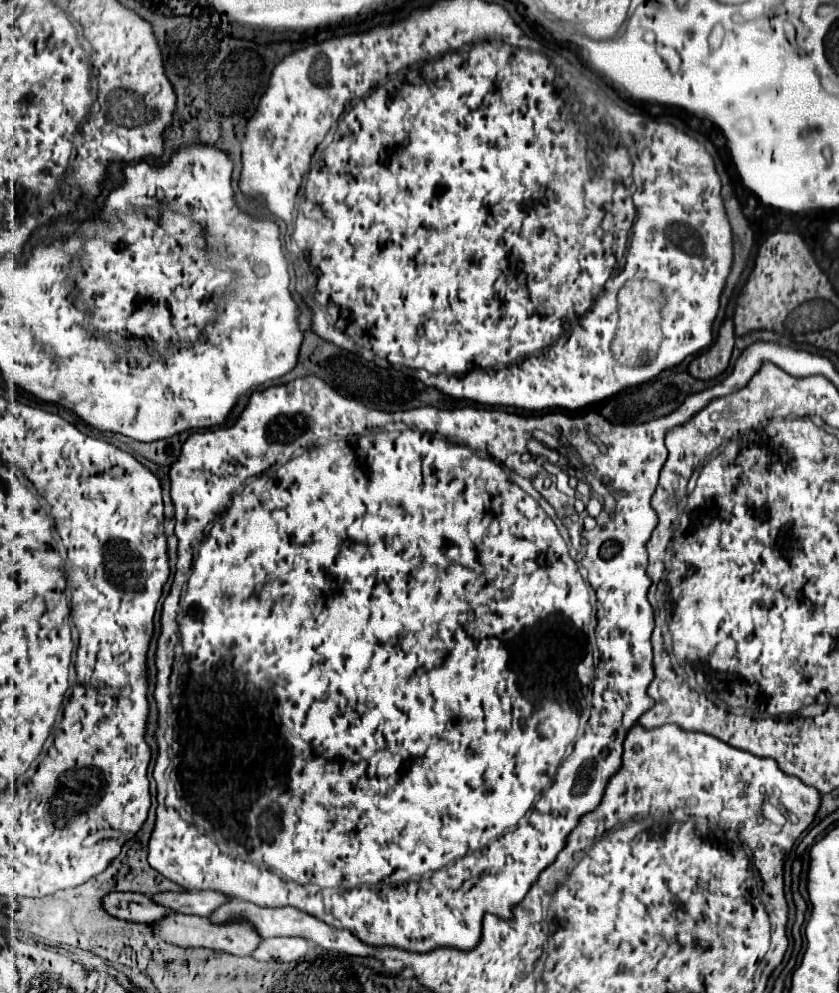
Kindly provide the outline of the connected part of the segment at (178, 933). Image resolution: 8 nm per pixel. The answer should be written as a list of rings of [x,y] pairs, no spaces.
[[[173,914],[169,920],[161,920],[161,924],[151,924],[153,932],[161,936],[161,940],[169,940],[169,944],[179,944],[181,948],[209,948],[215,952],[227,952],[233,956],[249,956],[257,944],[261,942],[259,934],[245,922],[231,922],[223,926],[215,926],[209,922],[209,918],[199,916],[185,916],[185,914]]]

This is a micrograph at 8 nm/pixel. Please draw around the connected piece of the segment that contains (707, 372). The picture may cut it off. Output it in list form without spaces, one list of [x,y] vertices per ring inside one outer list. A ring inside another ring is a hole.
[[[727,320],[721,326],[715,344],[689,364],[689,374],[697,380],[711,380],[711,378],[717,378],[719,374],[723,374],[731,360],[733,342],[735,342],[733,322]]]

